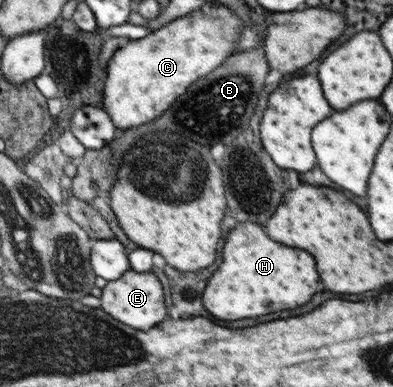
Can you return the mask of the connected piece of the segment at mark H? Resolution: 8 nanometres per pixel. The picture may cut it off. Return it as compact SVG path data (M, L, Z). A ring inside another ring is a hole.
M240 223L234 227L222 251L224 263L210 277L204 291L204 307L218 319L248 319L300 307L312 299L320 283L310 253L272 241L256 223Z

